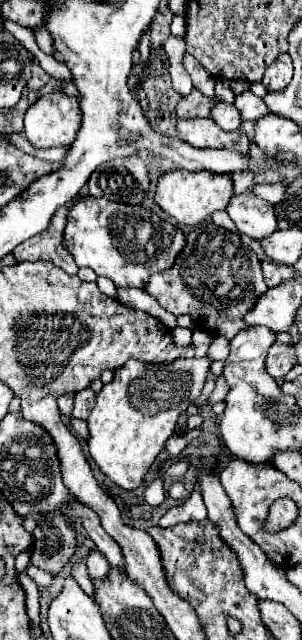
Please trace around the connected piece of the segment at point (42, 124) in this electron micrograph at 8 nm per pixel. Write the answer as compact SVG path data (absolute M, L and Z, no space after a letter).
M61 92L41 96L33 106L29 106L25 114L25 136L35 148L51 148L51 146L69 146L77 134L77 126L81 122L81 110L77 110L77 98Z

